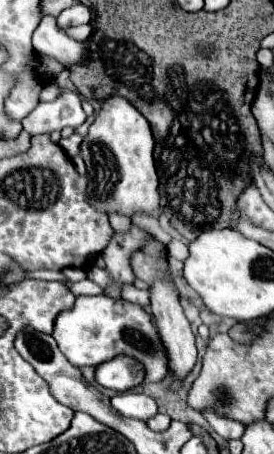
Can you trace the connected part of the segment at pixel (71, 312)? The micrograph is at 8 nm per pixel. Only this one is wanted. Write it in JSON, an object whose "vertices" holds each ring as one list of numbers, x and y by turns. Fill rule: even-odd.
{"vertices":[[76,296,72,308,60,312,54,320,54,340,62,354,74,366,98,366,116,356,130,356,144,368,144,384,162,382,170,376,166,348,158,336,152,316,128,300,114,300,110,296]]}

